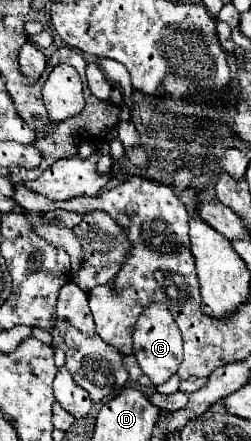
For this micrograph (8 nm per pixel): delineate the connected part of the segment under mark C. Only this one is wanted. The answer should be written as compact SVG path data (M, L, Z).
M164 304L148 306L134 326L134 356L142 372L152 380L154 386L164 384L172 374L176 374L182 362L182 336L180 330Z

